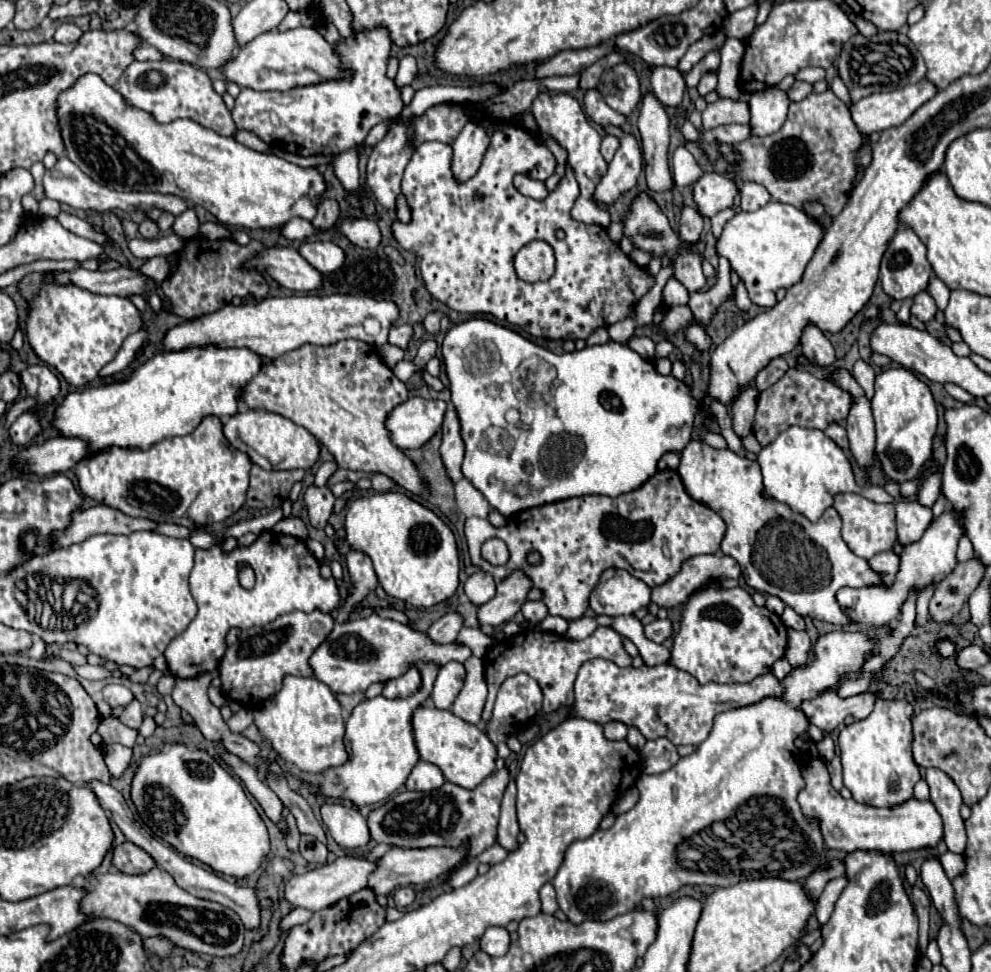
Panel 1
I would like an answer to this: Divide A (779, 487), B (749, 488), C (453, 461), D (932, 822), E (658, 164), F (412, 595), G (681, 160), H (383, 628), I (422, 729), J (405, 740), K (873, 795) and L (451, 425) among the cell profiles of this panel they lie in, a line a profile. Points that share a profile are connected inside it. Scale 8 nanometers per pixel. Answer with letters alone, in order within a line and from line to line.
A
B
C L
D
E
F
G
H
I
J
K

